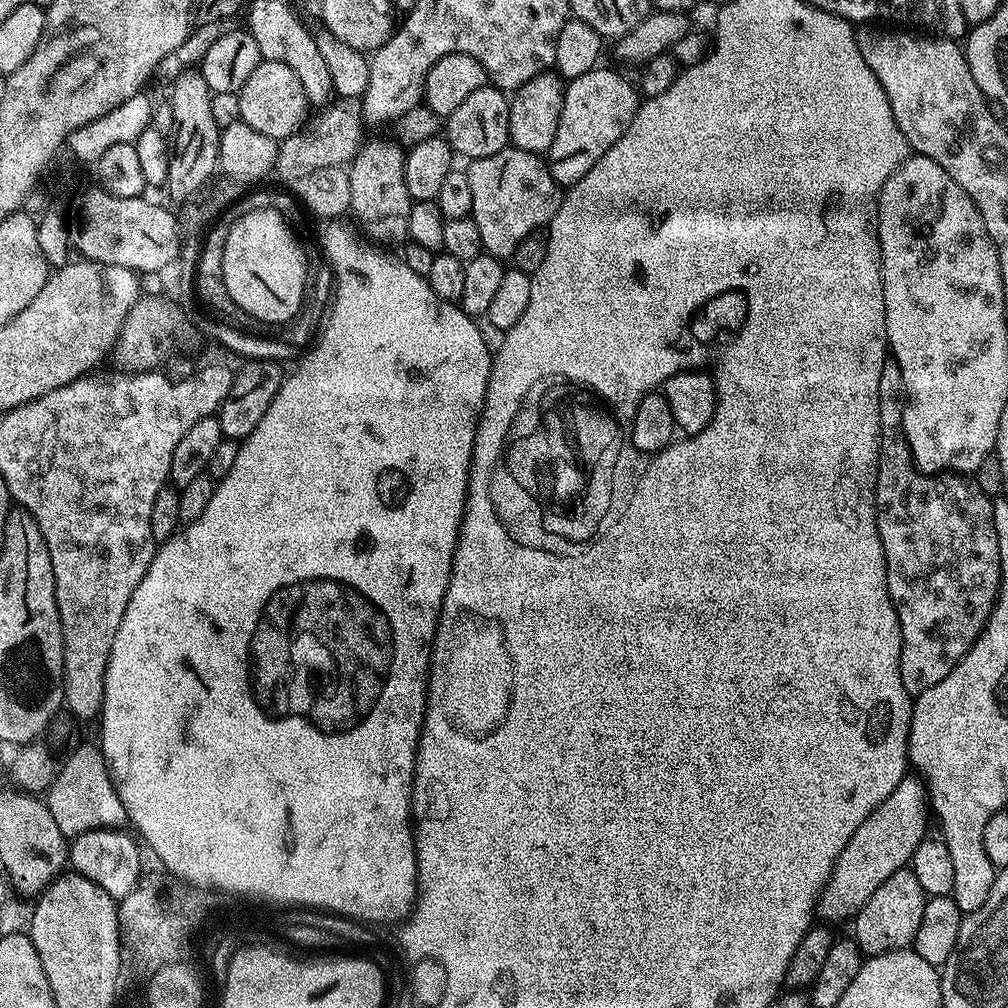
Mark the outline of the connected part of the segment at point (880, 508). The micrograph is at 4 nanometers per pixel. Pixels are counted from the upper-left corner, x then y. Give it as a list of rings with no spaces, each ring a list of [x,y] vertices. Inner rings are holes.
[[[887,359],[882,366],[882,378],[878,378],[878,398],[880,399],[880,465],[876,475],[876,525],[878,534],[882,538],[882,550],[886,558],[888,571],[888,593],[892,599],[894,610],[898,614],[900,623],[900,637],[902,650],[900,651],[899,673],[902,676],[902,686],[909,696],[915,698],[921,692],[937,685],[953,669],[954,665],[971,650],[973,642],[980,637],[992,607],[996,605],[996,597],[1000,595],[1000,559],[998,558],[998,534],[994,534],[993,497],[987,496],[979,489],[975,479],[964,474],[945,472],[943,474],[929,474],[921,472],[912,458],[912,451],[904,433],[904,383],[902,370],[894,359]]]

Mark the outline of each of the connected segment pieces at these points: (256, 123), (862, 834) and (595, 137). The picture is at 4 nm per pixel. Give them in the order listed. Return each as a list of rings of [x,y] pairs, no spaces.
[[[261,59],[260,64],[254,66],[250,78],[246,78],[238,95],[240,119],[246,122],[246,126],[251,126],[253,130],[259,130],[261,134],[266,134],[266,138],[274,138],[277,142],[294,135],[310,116],[306,90],[302,90],[302,82],[298,82],[294,70],[290,70],[290,66],[285,66],[283,62],[270,62]]]
[[[905,774],[902,782],[894,786],[894,794],[882,802],[854,830],[854,838],[846,842],[846,850],[838,854],[838,862],[834,862],[834,870],[826,882],[826,886],[820,895],[818,916],[821,921],[844,920],[855,917],[866,902],[870,902],[870,894],[890,878],[899,868],[907,868],[912,863],[914,850],[926,838],[924,832],[928,828],[928,816],[930,820],[930,801],[926,791],[926,784],[919,775]]]
[[[597,66],[586,74],[567,81],[562,102],[562,114],[558,118],[558,130],[554,142],[548,147],[546,163],[550,174],[561,186],[577,184],[590,171],[590,166],[626,134],[626,126],[634,122],[642,103],[637,85],[612,68]]]

